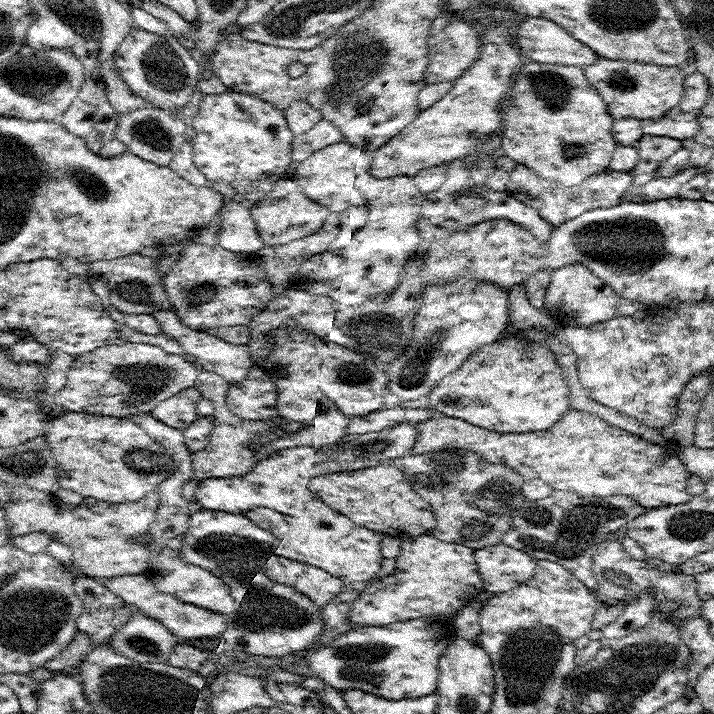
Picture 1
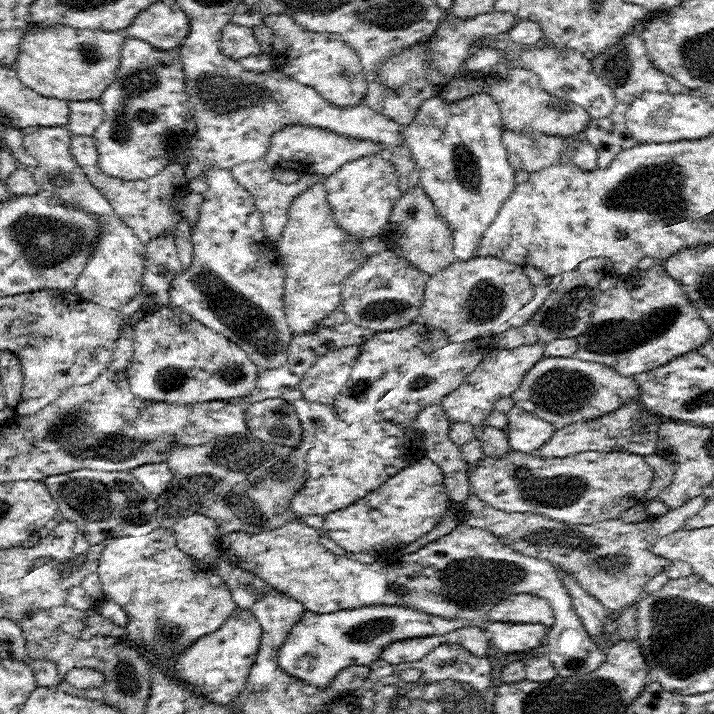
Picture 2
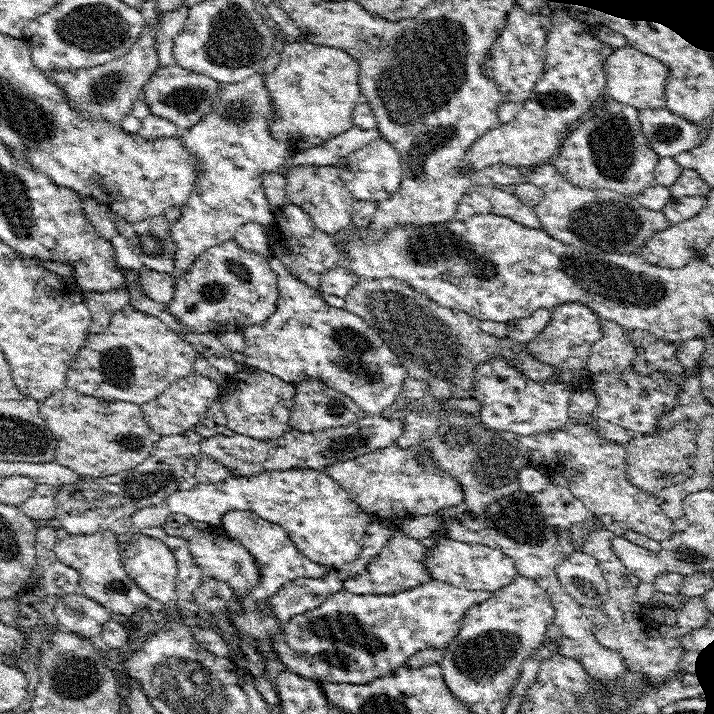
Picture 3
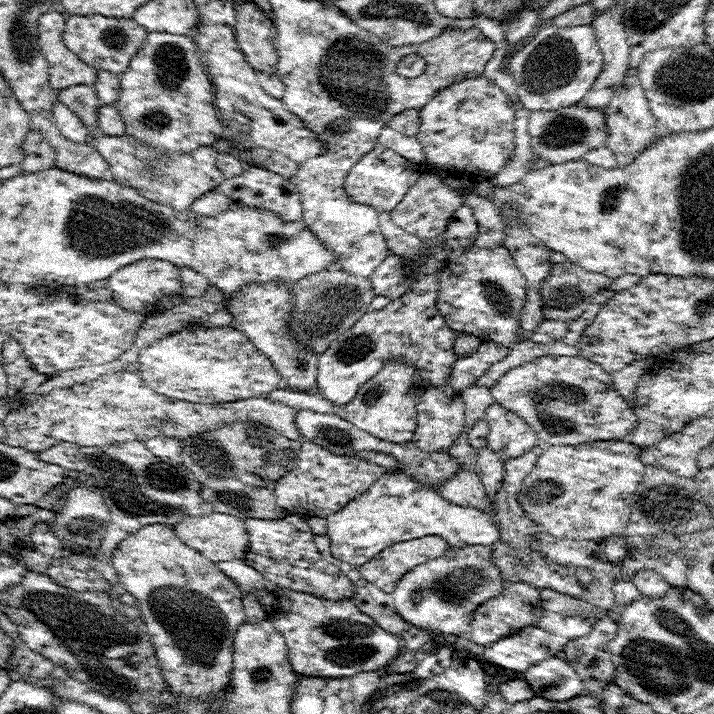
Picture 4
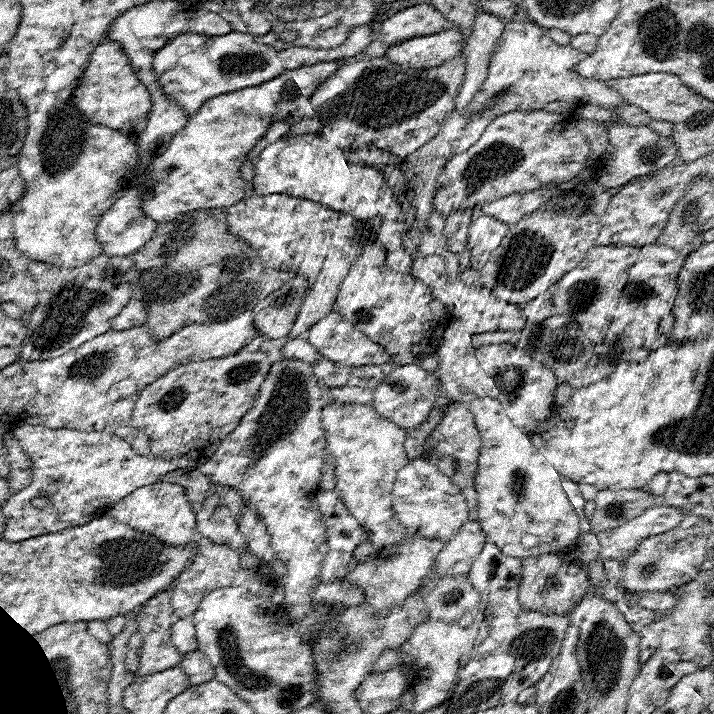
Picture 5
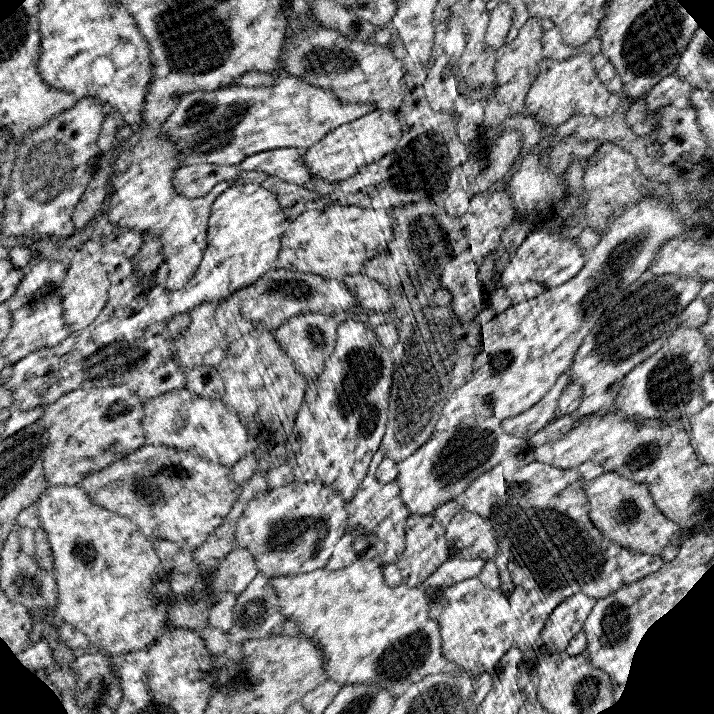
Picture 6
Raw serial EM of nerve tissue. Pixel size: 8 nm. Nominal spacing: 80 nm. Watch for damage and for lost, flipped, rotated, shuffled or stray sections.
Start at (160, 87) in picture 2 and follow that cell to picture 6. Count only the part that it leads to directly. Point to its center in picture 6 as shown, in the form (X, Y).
(667, 382)

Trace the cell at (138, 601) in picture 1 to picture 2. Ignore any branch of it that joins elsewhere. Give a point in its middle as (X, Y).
(510, 637)

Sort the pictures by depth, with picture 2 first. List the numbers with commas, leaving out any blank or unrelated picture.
2, 5, 1, 4, 3, 6

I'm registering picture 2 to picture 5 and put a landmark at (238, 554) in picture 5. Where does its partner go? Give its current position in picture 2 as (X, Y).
(169, 208)

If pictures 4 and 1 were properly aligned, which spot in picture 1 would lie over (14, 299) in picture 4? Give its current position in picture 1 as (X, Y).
(700, 319)

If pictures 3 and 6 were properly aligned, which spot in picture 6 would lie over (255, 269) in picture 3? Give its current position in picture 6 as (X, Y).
(334, 529)

